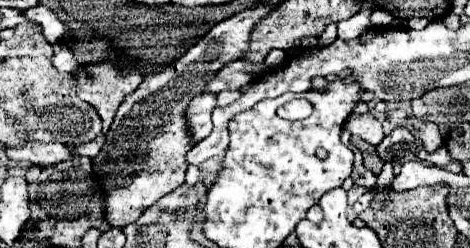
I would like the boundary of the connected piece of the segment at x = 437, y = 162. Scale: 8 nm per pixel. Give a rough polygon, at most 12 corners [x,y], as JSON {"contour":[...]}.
{"contour":[[440,146],[434,154],[426,150],[416,150],[424,160],[434,166],[446,168],[452,162],[446,146]]}

